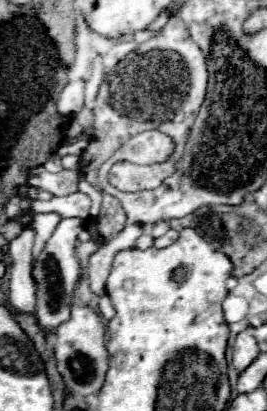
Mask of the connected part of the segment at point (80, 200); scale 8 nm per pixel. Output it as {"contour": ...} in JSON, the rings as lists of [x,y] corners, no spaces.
{"contour":[[[74,193],[66,197],[52,197],[50,201],[34,201],[28,207],[28,213],[58,213],[60,217],[80,217],[88,219],[90,213],[90,197],[84,193]]]}

